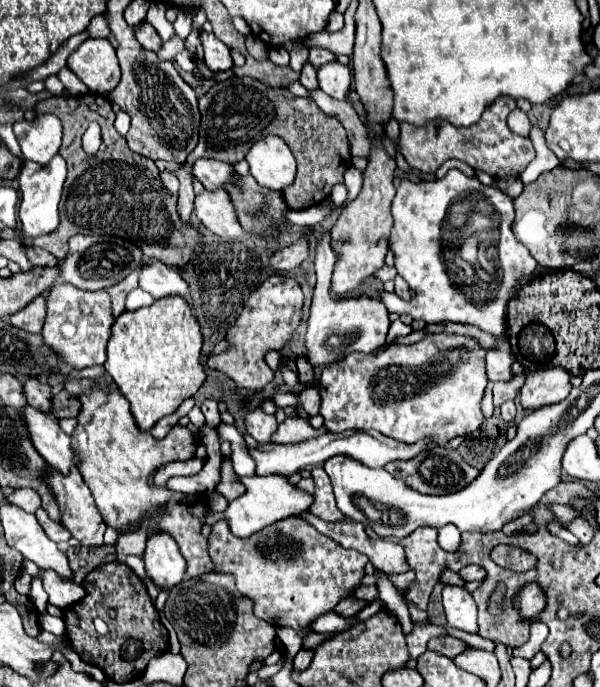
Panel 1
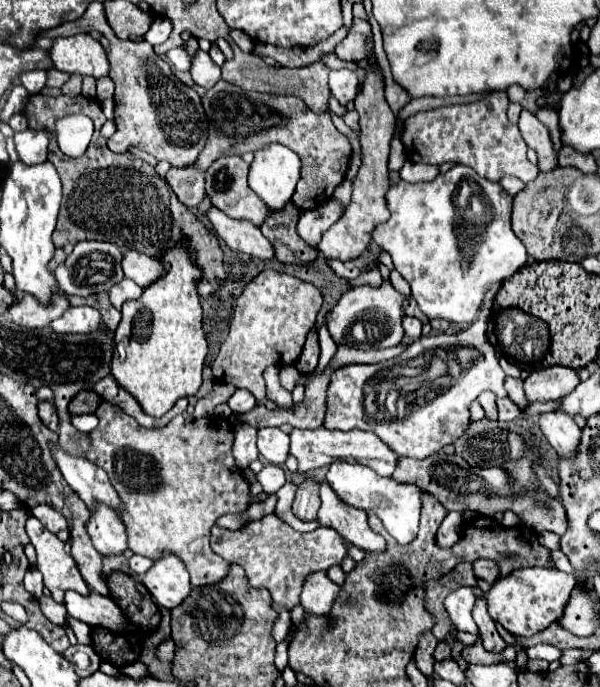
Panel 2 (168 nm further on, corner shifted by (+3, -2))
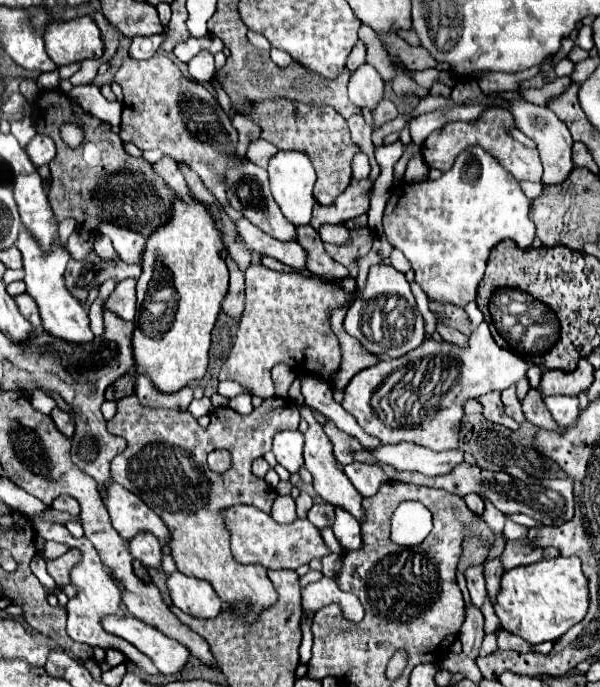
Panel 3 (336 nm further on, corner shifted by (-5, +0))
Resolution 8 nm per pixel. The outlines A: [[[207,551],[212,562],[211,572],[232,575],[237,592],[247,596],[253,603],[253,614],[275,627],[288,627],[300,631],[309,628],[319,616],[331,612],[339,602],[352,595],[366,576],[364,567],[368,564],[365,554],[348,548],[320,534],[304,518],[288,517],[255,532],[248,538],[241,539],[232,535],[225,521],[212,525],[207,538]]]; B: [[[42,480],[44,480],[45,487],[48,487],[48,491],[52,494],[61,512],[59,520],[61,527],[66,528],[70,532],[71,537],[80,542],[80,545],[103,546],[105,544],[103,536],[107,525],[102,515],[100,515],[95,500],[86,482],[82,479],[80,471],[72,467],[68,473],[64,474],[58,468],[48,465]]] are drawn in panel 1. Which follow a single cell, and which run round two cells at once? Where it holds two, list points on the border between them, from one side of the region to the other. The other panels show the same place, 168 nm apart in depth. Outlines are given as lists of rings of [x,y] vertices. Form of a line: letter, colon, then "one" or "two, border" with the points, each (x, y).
A: one
B: one

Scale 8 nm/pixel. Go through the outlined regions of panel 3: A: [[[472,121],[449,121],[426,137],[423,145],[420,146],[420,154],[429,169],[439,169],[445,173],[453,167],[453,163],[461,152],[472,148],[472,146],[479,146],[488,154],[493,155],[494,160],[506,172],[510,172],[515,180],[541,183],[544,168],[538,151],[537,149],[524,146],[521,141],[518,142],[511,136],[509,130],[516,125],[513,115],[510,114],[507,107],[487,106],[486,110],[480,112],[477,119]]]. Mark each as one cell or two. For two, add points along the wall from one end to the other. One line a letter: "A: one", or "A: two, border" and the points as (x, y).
A: one

